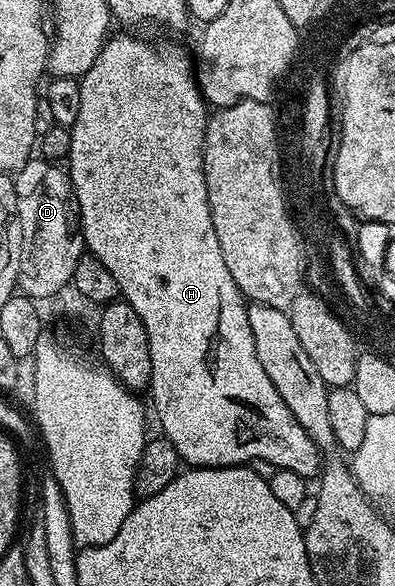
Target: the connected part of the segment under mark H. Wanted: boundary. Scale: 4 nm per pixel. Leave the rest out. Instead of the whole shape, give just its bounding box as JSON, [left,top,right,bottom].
[69,33,319,480]

